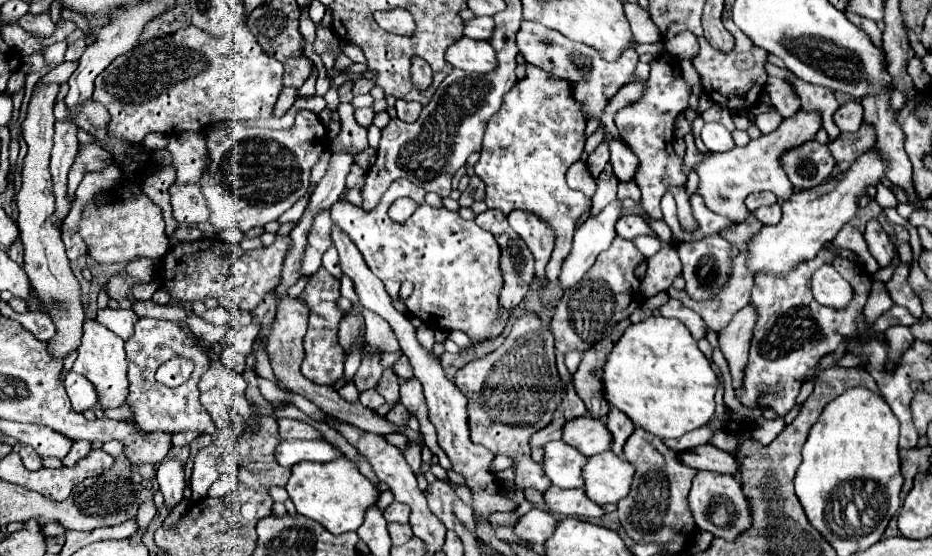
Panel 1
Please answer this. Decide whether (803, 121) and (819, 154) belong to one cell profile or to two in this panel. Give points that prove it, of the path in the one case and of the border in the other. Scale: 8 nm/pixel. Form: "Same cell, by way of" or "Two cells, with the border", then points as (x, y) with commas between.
Two cells, with the border (794, 189), (793, 184), (789, 181), (787, 174), (779, 163), (779, 157), (787, 149), (814, 140)

